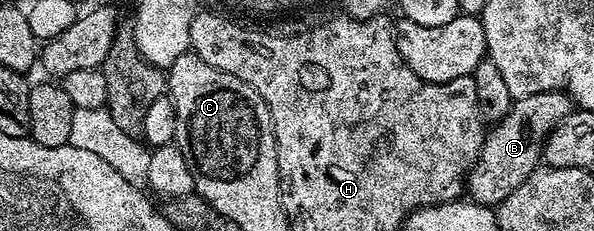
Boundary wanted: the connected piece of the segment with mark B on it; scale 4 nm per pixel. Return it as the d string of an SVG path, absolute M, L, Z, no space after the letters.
M545 91L515 98L510 105L510 112L498 123L485 132L482 151L470 170L464 184L470 191L469 198L486 207L497 208L504 202L508 193L513 193L518 186L524 185L528 177L542 163L542 146L546 139L575 110L576 104L564 91Z

